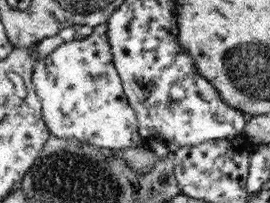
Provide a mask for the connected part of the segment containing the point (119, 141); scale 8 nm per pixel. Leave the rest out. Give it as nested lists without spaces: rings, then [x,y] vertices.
[[[107,23],[92,26],[91,34],[83,39],[63,42],[34,66],[32,82],[42,103],[42,114],[51,134],[58,138],[73,139],[105,149],[121,151],[140,147],[140,136],[134,109],[123,91],[123,84],[113,63],[112,43],[109,41]]]

